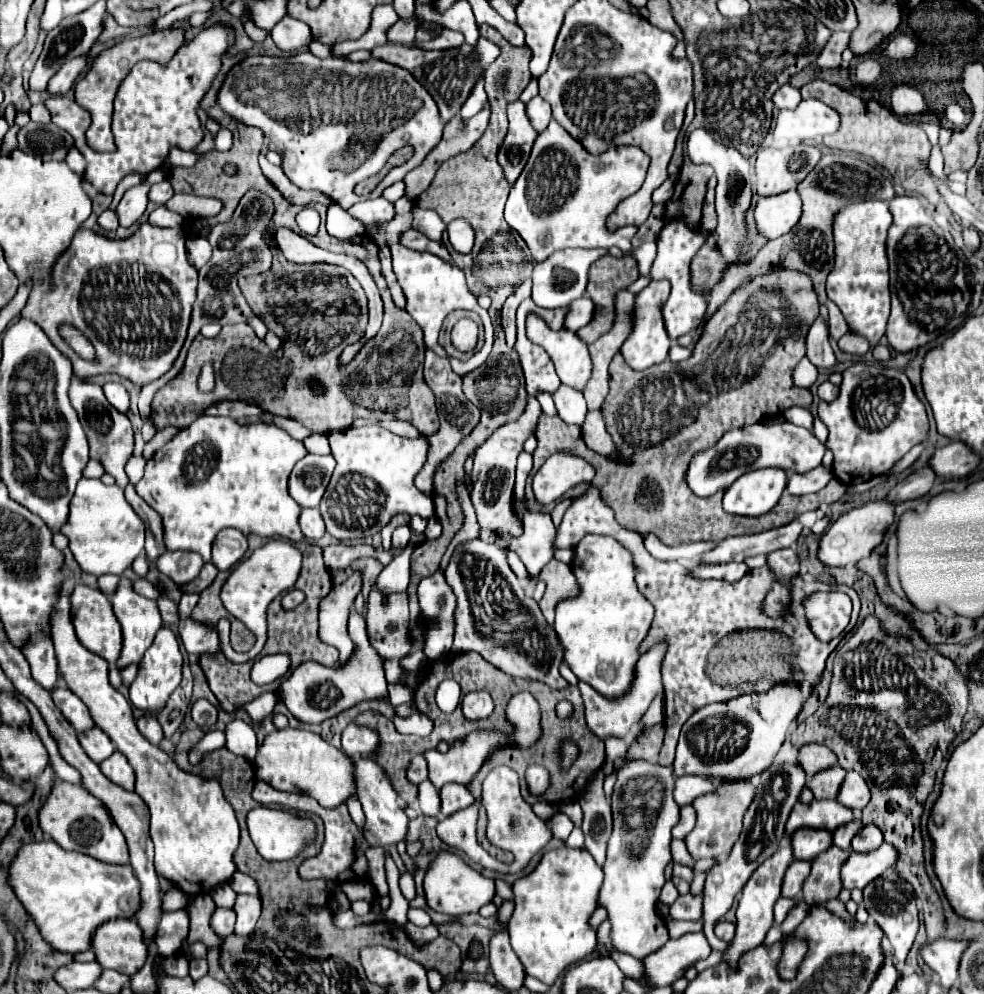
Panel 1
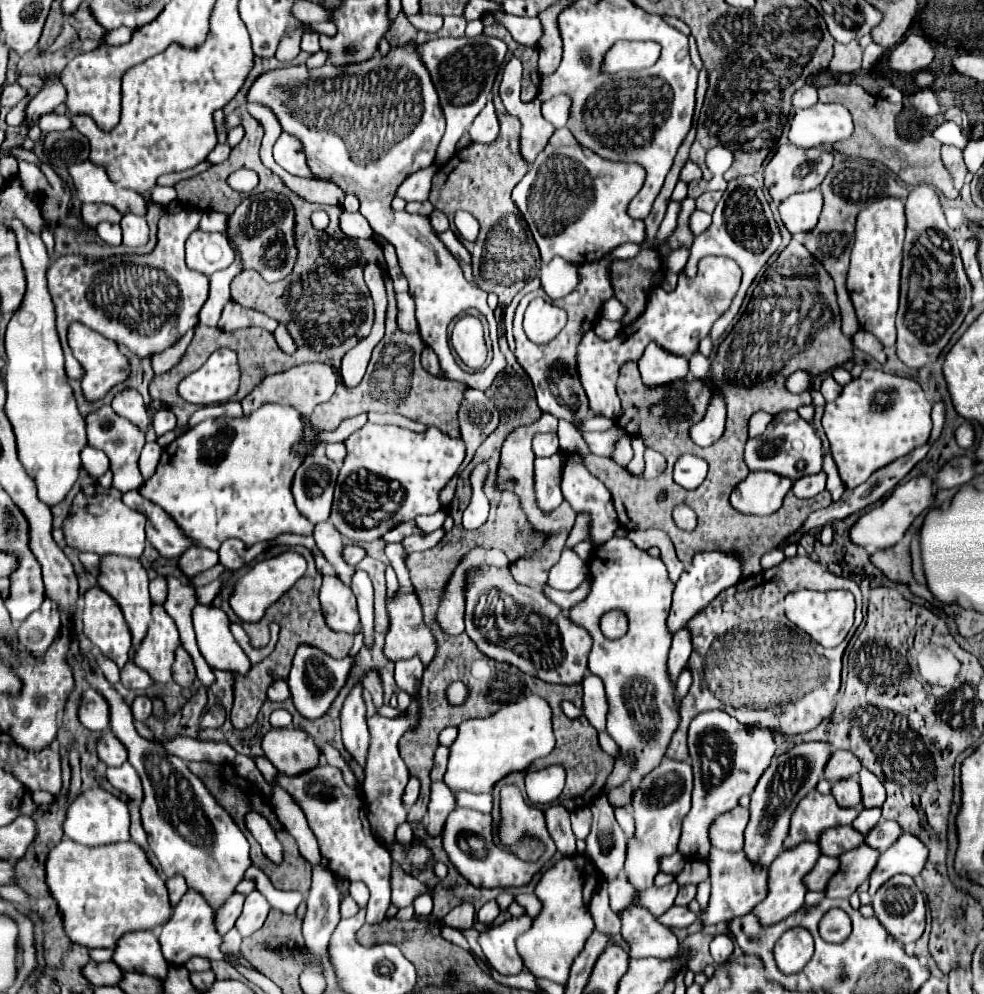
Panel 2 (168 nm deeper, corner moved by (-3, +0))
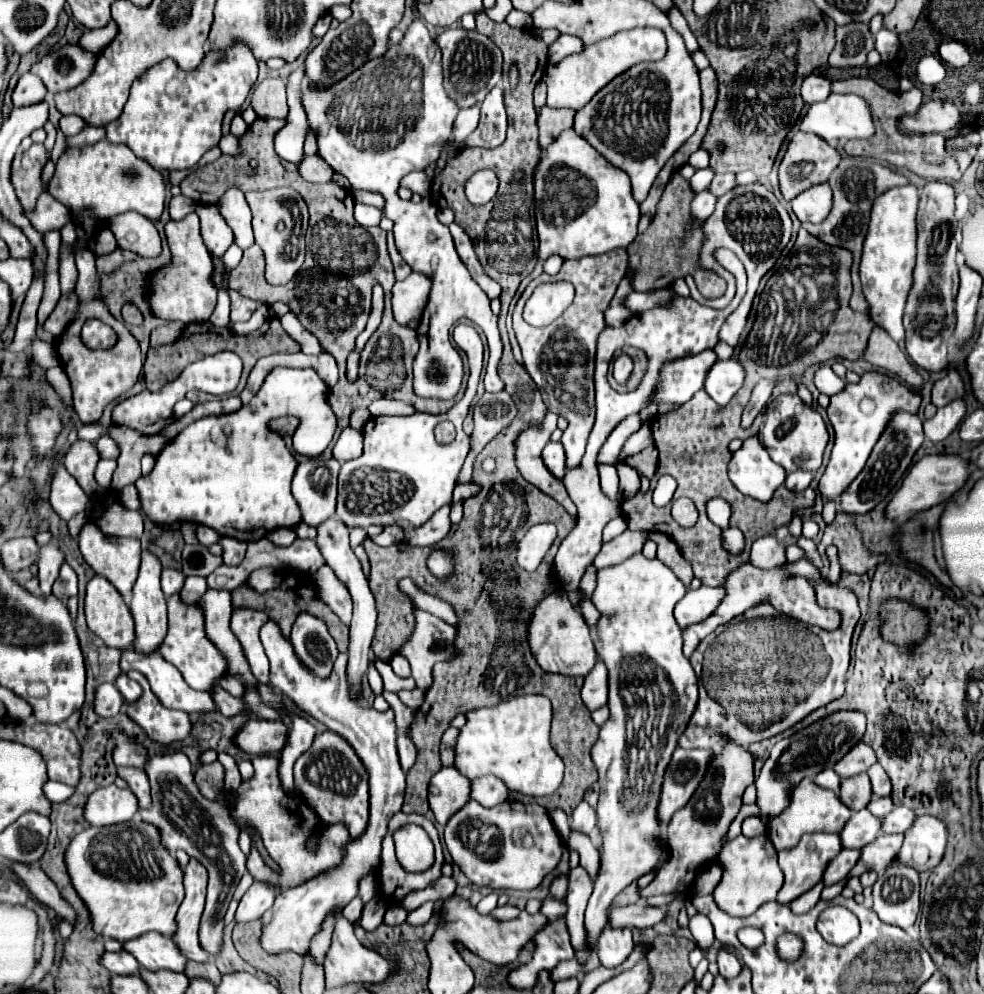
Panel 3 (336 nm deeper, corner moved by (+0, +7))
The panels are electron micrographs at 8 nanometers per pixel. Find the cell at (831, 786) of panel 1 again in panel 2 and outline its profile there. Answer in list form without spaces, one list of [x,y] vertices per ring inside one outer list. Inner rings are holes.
[[[849,777],[849,779],[841,779],[837,783],[833,783],[831,787],[831,795],[837,799],[837,803],[841,807],[857,807],[861,805],[861,789],[857,783],[857,777]]]

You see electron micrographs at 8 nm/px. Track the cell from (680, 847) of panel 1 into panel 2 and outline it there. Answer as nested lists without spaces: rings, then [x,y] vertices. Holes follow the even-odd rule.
[[[799,743],[783,755],[775,757],[767,771],[761,775],[755,791],[751,793],[749,805],[749,823],[745,829],[745,845],[743,851],[751,863],[757,867],[769,867],[769,863],[783,851],[783,839],[789,831],[789,819],[797,807],[797,803],[815,789],[819,775],[823,775],[823,767],[831,755],[827,743]]]

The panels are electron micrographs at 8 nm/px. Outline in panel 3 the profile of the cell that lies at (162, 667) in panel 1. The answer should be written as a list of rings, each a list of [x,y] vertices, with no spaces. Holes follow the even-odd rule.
[[[148,550],[142,552],[140,556],[140,574],[138,580],[132,588],[132,600],[130,600],[130,610],[132,616],[136,620],[136,650],[138,652],[154,652],[158,650],[158,642],[164,640],[166,636],[166,596],[160,590],[160,572],[162,572],[162,564],[160,560],[150,554]]]

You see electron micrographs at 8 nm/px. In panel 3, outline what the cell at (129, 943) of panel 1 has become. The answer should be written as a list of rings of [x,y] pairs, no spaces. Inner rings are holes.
[[[156,932],[126,942],[124,950],[134,952],[134,956],[138,956],[138,962],[150,972],[158,972],[164,968],[184,972],[188,964],[188,958],[180,952],[178,944],[174,944],[174,940],[168,936],[158,936]]]

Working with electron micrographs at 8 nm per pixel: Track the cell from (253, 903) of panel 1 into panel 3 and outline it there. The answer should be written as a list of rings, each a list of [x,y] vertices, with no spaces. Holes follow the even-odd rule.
[[[254,882],[250,890],[242,896],[238,910],[236,910],[236,922],[250,922],[262,918],[274,904],[274,890],[262,882]]]

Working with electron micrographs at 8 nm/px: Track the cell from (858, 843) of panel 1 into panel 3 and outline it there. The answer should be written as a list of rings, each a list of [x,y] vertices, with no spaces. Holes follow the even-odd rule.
[[[896,806],[888,816],[882,818],[882,820],[884,820],[884,832],[888,832],[888,834],[906,832],[906,830],[912,826],[914,818],[916,818],[916,814],[914,814],[910,808],[906,808],[906,806]]]

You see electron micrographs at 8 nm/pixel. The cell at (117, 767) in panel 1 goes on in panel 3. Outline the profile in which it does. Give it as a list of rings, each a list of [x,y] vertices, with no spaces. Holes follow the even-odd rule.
[[[118,768],[118,776],[124,778],[130,786],[130,790],[138,796],[140,808],[150,808],[152,796],[150,796],[150,782],[144,770],[138,768]]]

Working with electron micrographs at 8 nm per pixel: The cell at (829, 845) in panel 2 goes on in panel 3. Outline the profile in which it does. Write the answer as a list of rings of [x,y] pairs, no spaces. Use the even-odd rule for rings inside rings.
[[[868,810],[854,812],[852,818],[846,822],[844,830],[840,832],[844,848],[864,848],[880,834],[882,834],[882,818],[876,818]]]

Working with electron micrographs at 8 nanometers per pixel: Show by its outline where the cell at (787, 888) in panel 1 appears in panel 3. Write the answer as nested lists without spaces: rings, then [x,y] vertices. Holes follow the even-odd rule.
[[[842,850],[826,868],[826,876],[824,876],[824,884],[836,884],[840,880],[846,878],[846,874],[854,868],[854,864],[860,860],[860,850]]]

